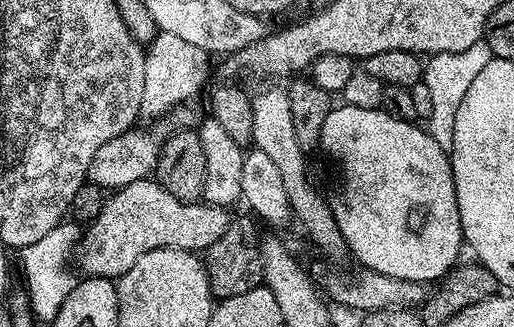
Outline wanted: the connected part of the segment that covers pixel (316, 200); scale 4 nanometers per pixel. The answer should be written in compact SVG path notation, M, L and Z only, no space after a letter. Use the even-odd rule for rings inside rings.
M285 87L266 88L250 96L252 108L252 136L253 147L264 150L272 163L276 165L276 171L280 179L284 181L284 191L288 194L290 210L295 221L302 220L302 228L310 235L310 240L330 260L338 260L347 255L348 249L340 230L336 226L334 209L324 197L318 193L316 185L310 181L310 172L306 169L308 158L303 150L300 150L296 142L295 127L292 126L292 109L289 106L289 94Z

